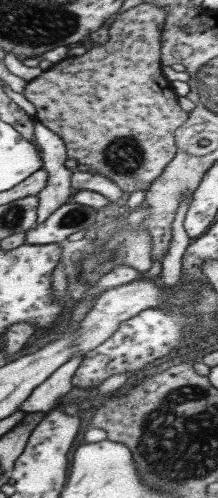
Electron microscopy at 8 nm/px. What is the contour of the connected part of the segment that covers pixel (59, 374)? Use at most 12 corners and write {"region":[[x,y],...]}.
{"region":[[81,353],[70,356],[16,408],[25,415],[48,412],[72,392],[70,379]]}

